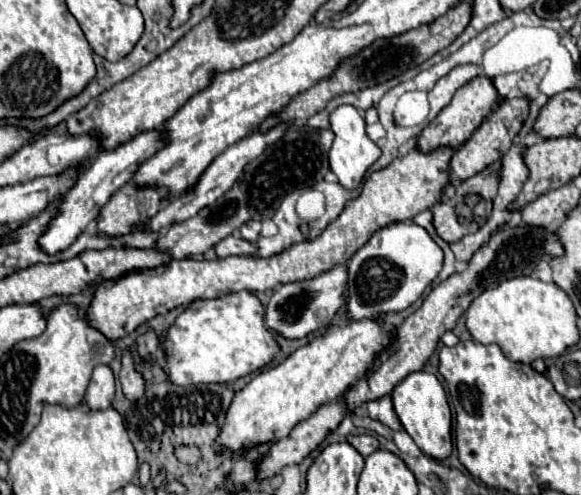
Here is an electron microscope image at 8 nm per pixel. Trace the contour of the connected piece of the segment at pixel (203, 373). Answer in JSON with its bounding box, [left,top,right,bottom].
[162,291,278,387]

